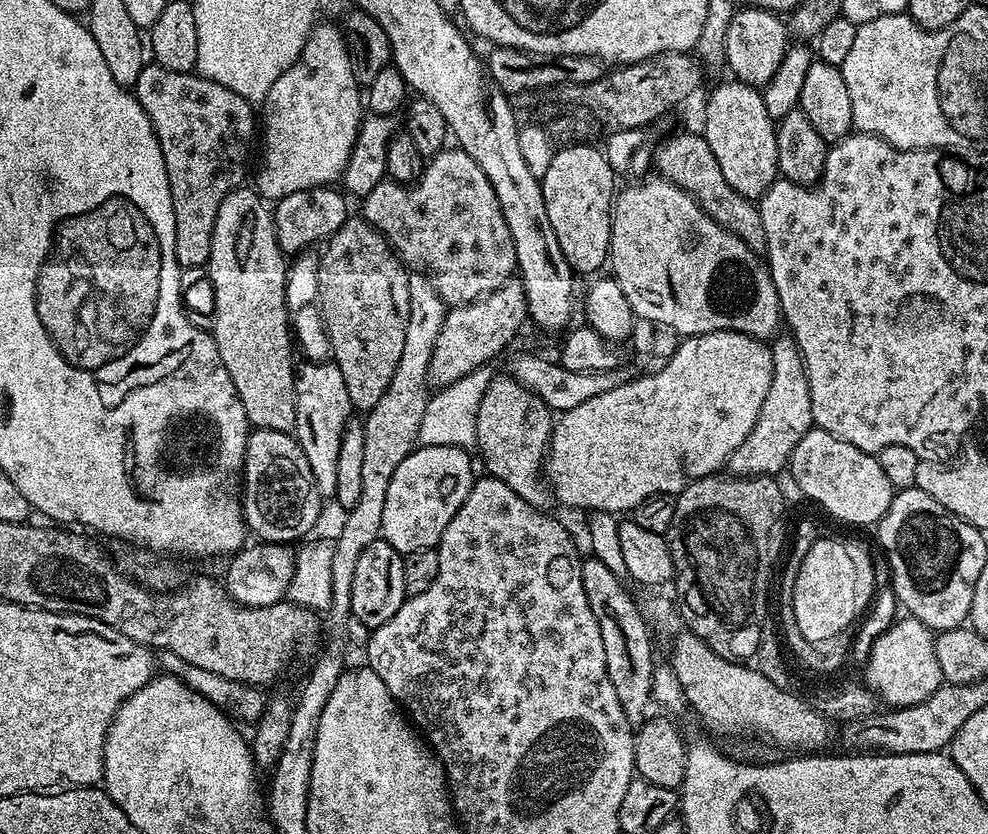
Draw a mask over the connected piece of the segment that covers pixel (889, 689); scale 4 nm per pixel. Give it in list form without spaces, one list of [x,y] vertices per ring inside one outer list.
[[[910,615],[897,619],[879,636],[863,668],[863,683],[883,703],[884,700],[888,703],[885,705],[892,708],[909,708],[918,702],[926,702],[926,698],[930,698],[930,694],[934,694],[934,690],[938,690],[945,683],[942,670],[938,666],[932,629]]]

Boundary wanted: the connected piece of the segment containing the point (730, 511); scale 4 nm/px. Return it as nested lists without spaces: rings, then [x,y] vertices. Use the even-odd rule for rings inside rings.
[[[724,475],[703,476],[680,491],[675,497],[674,522],[666,539],[676,571],[674,600],[683,627],[706,642],[714,654],[733,662],[748,662],[758,650],[760,633],[765,627],[768,579],[772,576],[776,559],[778,564],[786,548],[784,492],[780,489],[779,479],[771,476]]]

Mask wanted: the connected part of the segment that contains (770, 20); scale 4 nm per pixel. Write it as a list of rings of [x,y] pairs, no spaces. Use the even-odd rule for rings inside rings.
[[[745,8],[733,11],[730,26],[726,30],[724,59],[731,75],[743,84],[763,86],[769,84],[782,66],[782,58],[790,43],[790,32],[779,15],[765,8]]]

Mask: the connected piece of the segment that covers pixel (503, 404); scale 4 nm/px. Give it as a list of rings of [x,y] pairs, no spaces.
[[[507,374],[497,375],[486,388],[478,407],[475,451],[480,451],[483,471],[498,478],[530,506],[541,510],[553,503],[552,489],[546,483],[546,453],[552,440],[554,413],[530,390]]]

